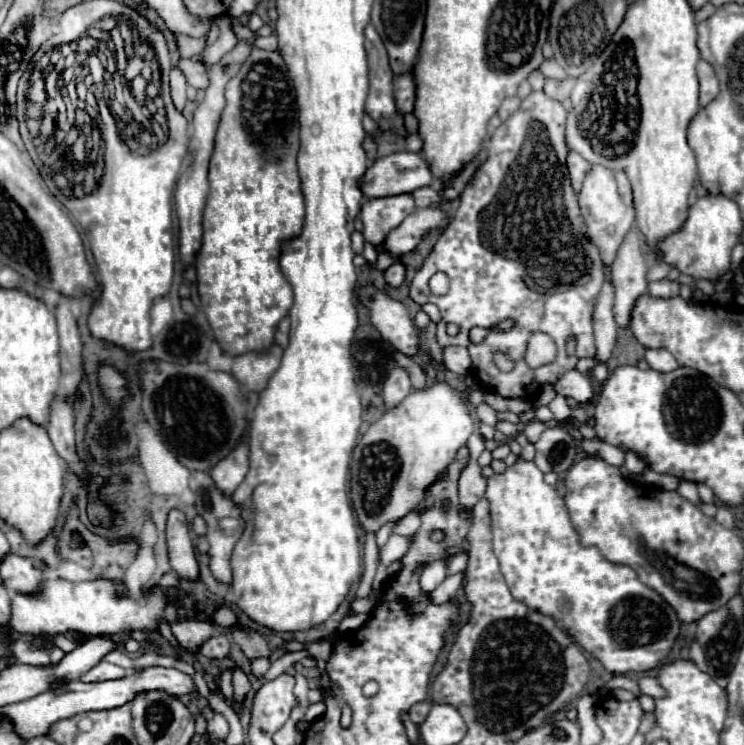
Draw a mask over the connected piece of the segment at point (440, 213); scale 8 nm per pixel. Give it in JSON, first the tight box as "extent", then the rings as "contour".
{"extent":[377,208,449,270],"contour":[[[421,208],[415,210],[405,218],[401,228],[395,228],[389,234],[389,240],[385,242],[385,254],[379,254],[377,268],[385,270],[393,256],[403,256],[411,250],[415,250],[421,240],[431,232],[431,230],[445,230],[449,226],[449,214],[441,208]]]}

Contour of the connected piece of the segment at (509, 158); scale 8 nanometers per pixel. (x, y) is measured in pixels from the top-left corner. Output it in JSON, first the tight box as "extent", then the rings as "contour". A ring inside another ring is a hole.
{"extent":[409,90,607,400],"contour":[[[543,90],[531,92],[521,102],[519,110],[495,130],[493,138],[487,144],[489,158],[475,170],[473,178],[467,182],[465,196],[461,194],[461,206],[451,226],[439,236],[439,240],[435,242],[433,250],[429,252],[421,270],[415,274],[409,286],[411,298],[417,304],[431,302],[439,308],[441,312],[441,320],[437,324],[439,346],[445,348],[459,344],[469,348],[469,354],[473,356],[471,374],[479,378],[479,382],[489,392],[497,392],[501,396],[521,396],[527,400],[535,400],[543,384],[555,384],[567,370],[575,368],[579,358],[595,356],[591,316],[607,274],[599,250],[587,238],[585,220],[579,212],[577,196],[569,182],[567,164],[565,164],[569,152],[565,146],[565,118],[567,118],[565,106],[559,100],[549,98]],[[437,270],[443,270],[449,276],[449,292],[445,296],[433,296],[427,286],[427,280]],[[503,318],[513,318],[515,328],[503,334],[493,332],[493,326]],[[447,322],[455,322],[461,326],[459,336],[455,338],[447,336],[445,332]],[[475,326],[489,330],[489,334],[481,344],[469,342],[469,330]],[[533,332],[545,332],[557,344],[555,362],[541,366],[537,370],[529,368],[523,360],[525,344]],[[569,334],[577,338],[577,352],[573,356],[569,356],[565,350],[565,340]],[[495,350],[501,350],[513,358],[515,362],[513,372],[505,374],[495,366],[495,362],[491,360],[491,354]]]}

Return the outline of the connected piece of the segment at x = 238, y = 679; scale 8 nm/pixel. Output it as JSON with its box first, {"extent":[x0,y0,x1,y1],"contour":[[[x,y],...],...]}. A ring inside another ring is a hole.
{"extent":[233,668,251,714],"contour":[[[235,668],[233,672],[233,688],[235,688],[235,712],[241,714],[241,706],[243,706],[243,700],[247,696],[247,692],[251,690],[251,682],[249,682],[249,676],[245,674],[243,668]]]}

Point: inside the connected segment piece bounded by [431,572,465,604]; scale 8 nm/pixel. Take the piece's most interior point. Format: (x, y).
(447, 588)

